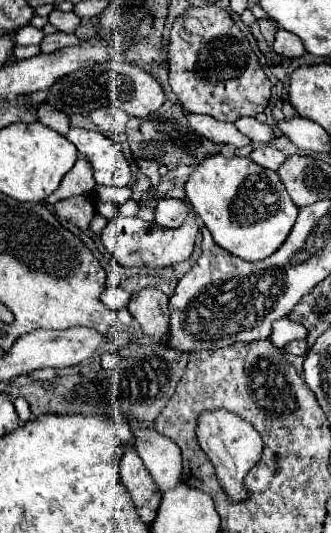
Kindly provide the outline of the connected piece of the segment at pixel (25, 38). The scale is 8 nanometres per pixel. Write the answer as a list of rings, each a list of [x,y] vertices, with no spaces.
[[[26,25],[22,27],[22,31],[16,33],[16,43],[18,45],[40,45],[44,33],[32,25]]]

